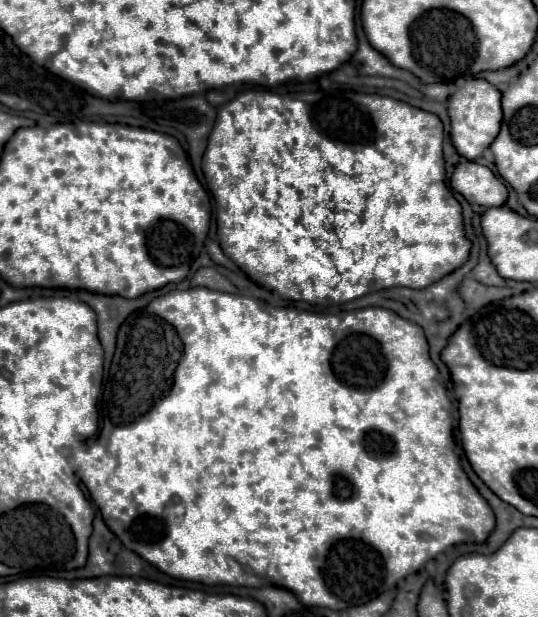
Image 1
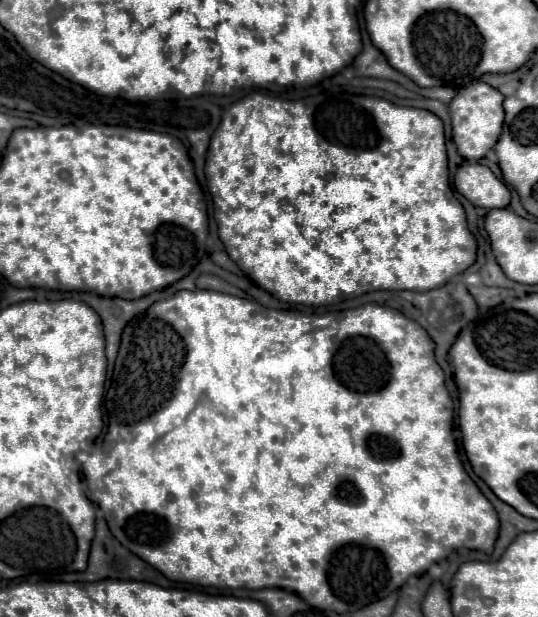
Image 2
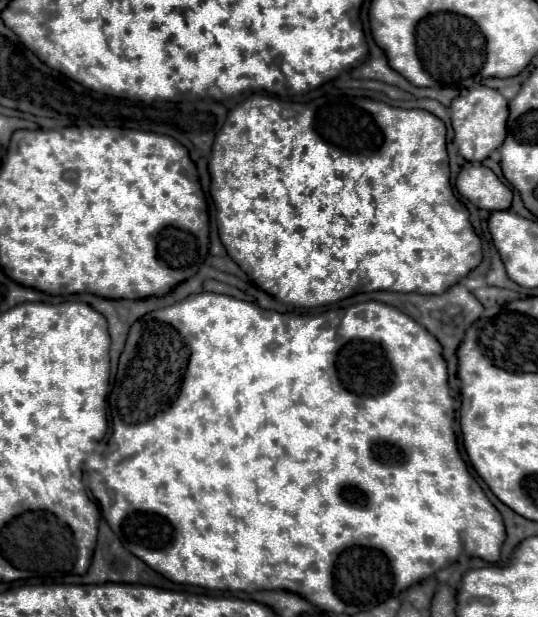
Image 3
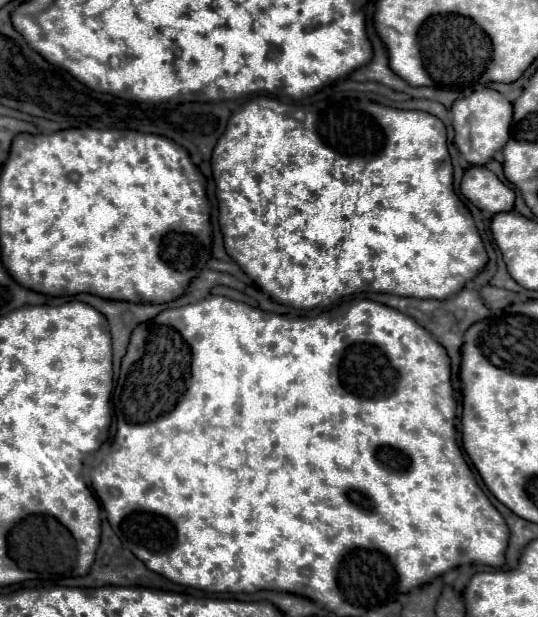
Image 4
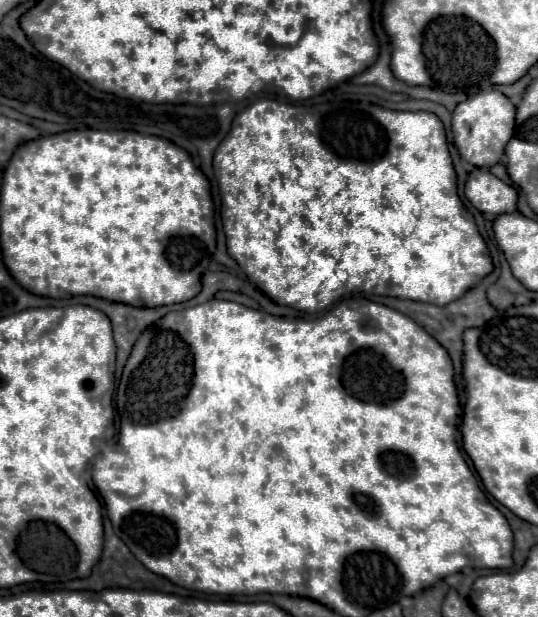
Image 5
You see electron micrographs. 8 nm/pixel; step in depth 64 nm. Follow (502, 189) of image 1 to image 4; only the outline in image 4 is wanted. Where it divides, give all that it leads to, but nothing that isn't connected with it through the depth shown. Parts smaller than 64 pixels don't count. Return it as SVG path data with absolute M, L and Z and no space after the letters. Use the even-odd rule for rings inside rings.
M470 166L464 172L460 192L480 210L492 214L510 212L514 208L514 192L484 166Z

